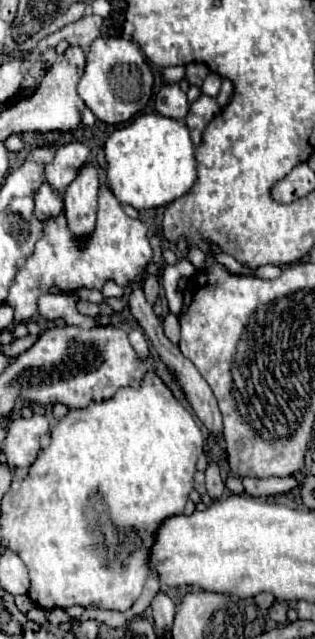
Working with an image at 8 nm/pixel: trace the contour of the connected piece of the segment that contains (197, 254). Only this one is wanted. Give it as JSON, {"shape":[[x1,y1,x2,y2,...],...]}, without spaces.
{"shape":[[189,246,187,250,187,260,197,268,197,270,203,270,203,262,205,262,205,252,197,246]]}

